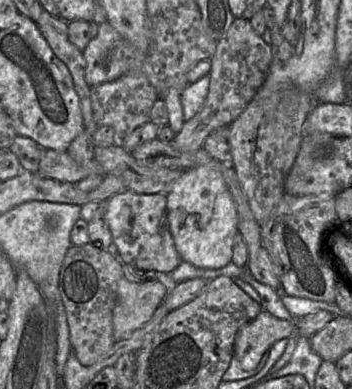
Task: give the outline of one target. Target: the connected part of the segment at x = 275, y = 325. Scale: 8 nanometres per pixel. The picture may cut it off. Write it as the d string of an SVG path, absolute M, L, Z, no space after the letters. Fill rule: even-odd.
M261 309L256 318L243 325L235 335L234 355L244 370L252 370L275 342L283 338L289 338L294 334L297 334L297 320L282 320Z

